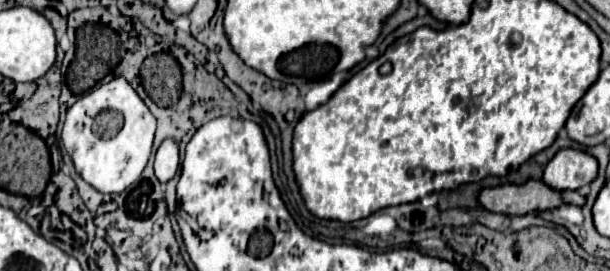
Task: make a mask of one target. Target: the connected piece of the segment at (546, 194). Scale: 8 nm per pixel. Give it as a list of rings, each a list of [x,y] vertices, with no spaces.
[[[529,180],[523,186],[505,184],[497,188],[485,188],[479,194],[479,202],[483,208],[507,214],[507,216],[525,216],[531,212],[553,210],[563,204],[583,206],[585,196],[577,190],[553,190],[541,180]]]

